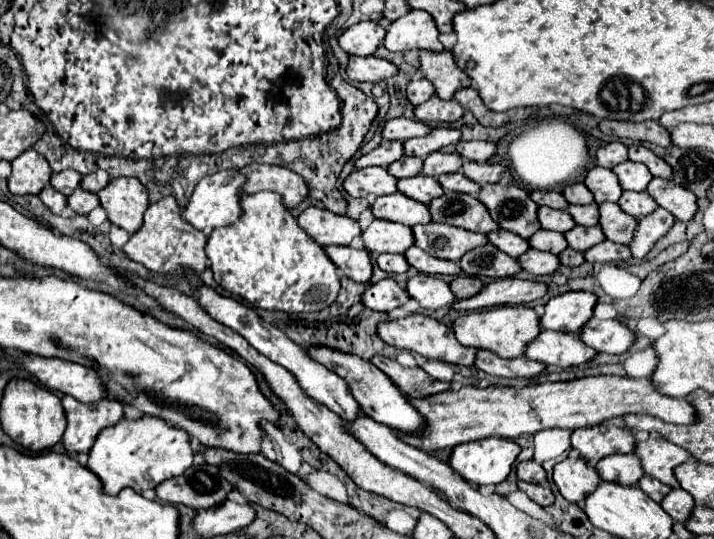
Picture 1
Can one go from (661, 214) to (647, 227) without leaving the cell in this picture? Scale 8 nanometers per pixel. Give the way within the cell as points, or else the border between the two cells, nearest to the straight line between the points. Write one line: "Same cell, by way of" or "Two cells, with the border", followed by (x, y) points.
Same cell, by way of (655, 219)

